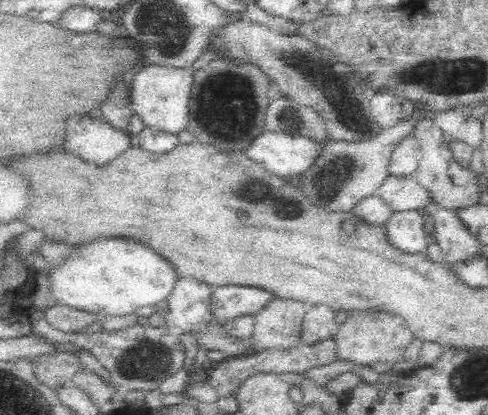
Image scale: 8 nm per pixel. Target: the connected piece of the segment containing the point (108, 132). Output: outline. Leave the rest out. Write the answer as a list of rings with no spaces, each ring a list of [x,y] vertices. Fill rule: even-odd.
[[[73,113],[65,119],[63,145],[67,151],[79,153],[85,161],[99,165],[123,153],[131,143],[128,131],[109,125],[103,117]]]

